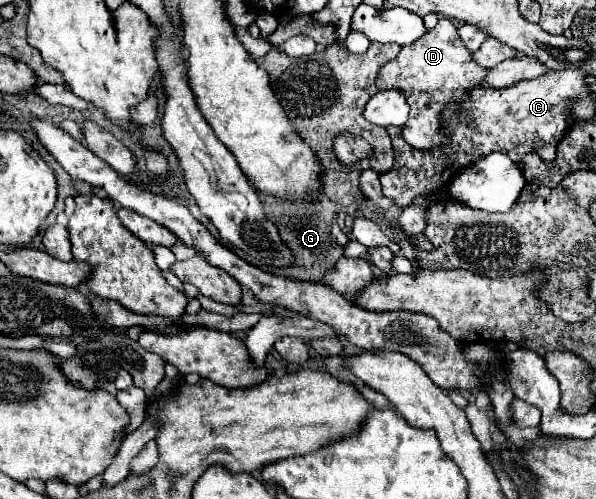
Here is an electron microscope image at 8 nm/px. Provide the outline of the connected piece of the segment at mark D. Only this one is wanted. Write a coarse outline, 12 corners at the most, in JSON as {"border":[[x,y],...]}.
{"border":[[439,17],[379,69],[411,113],[403,139],[443,143],[439,113],[479,87],[455,23]]}

